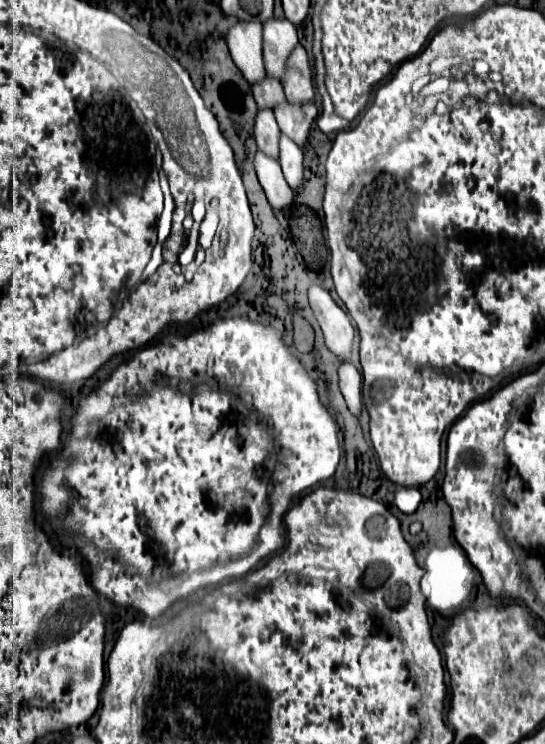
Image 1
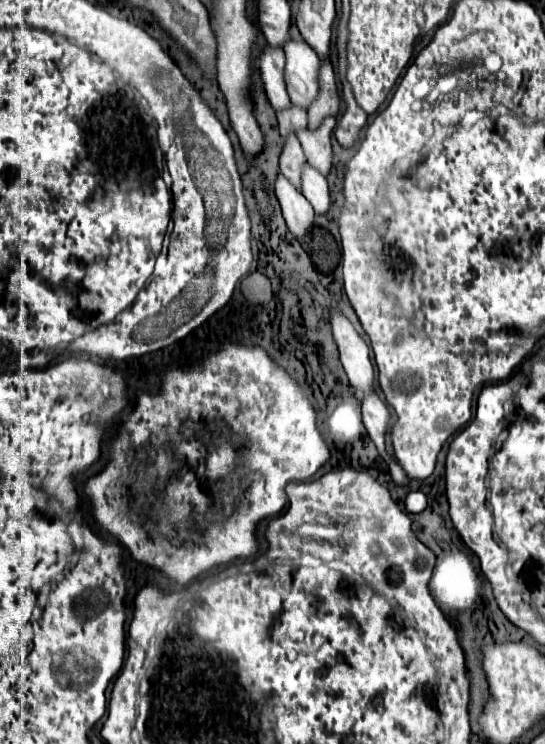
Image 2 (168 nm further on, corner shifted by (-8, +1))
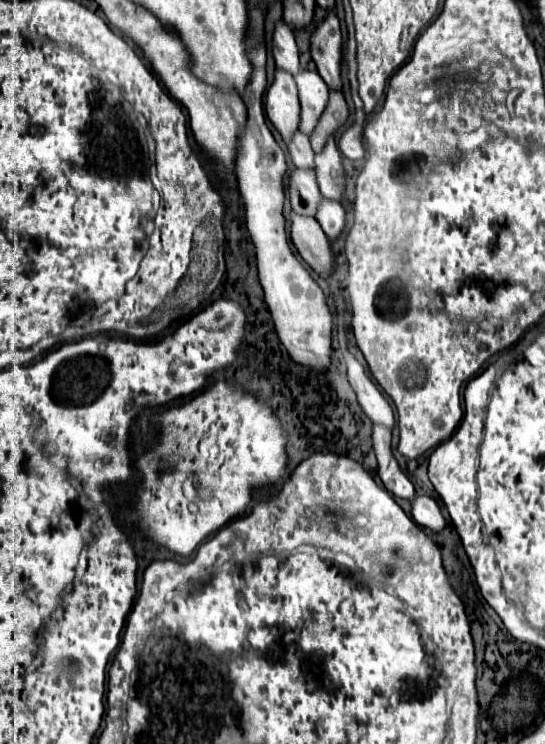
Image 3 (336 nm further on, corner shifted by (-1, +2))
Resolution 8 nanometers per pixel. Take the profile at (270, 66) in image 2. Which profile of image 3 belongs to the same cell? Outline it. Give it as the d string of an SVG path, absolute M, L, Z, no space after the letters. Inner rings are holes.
M275 69L273 83L265 95L265 113L283 141L289 141L299 127L299 99L291 73Z

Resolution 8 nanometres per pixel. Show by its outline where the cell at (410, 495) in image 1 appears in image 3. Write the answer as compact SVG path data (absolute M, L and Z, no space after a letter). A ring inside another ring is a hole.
M415 497L411 499L411 515L417 525L429 527L433 531L441 531L445 527L445 519L431 497Z

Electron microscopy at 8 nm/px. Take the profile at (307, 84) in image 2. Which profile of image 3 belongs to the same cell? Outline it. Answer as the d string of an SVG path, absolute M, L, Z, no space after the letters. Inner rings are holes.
M301 69L301 73L293 75L297 89L299 89L299 103L301 103L301 121L299 121L299 129L309 135L317 123L317 119L321 117L325 105L327 105L327 95L329 95L329 87L325 85L325 81L309 69Z

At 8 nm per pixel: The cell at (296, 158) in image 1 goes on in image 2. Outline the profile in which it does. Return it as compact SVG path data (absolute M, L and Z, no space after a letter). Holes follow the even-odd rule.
M304 166L304 176L302 176L302 194L306 200L312 204L316 214L326 214L330 210L330 190L326 178L312 170L312 166Z

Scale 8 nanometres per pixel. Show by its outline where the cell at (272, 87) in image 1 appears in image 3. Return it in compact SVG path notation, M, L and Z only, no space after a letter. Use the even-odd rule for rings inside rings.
M297 131L291 141L287 143L287 151L291 155L291 161L297 165L297 167L303 167L303 169L313 169L313 149L309 145L309 137L301 131Z

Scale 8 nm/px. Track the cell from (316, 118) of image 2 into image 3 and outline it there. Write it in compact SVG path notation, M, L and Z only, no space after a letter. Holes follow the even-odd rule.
M331 89L329 91L329 105L325 107L325 113L321 115L321 121L317 121L317 129L309 135L309 141L313 145L313 151L319 153L327 141L329 135L333 135L345 121L347 121L347 103L341 95L341 91Z

